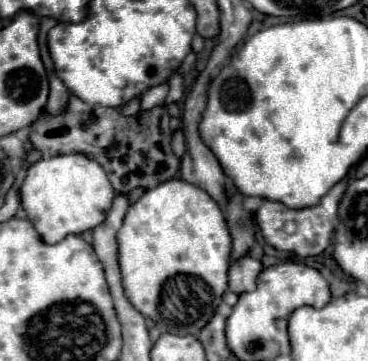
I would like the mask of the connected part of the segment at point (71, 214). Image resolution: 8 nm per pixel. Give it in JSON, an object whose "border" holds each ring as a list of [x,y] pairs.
{"border":[[[64,154],[34,162],[20,188],[22,208],[46,244],[96,228],[106,218],[114,196],[116,192],[102,166],[84,154]]]}

